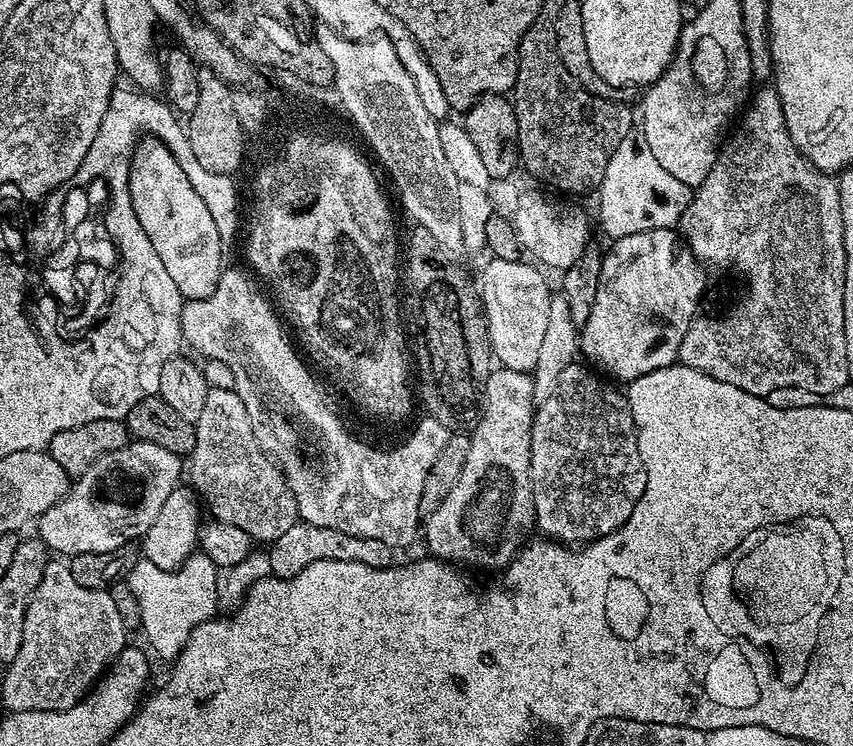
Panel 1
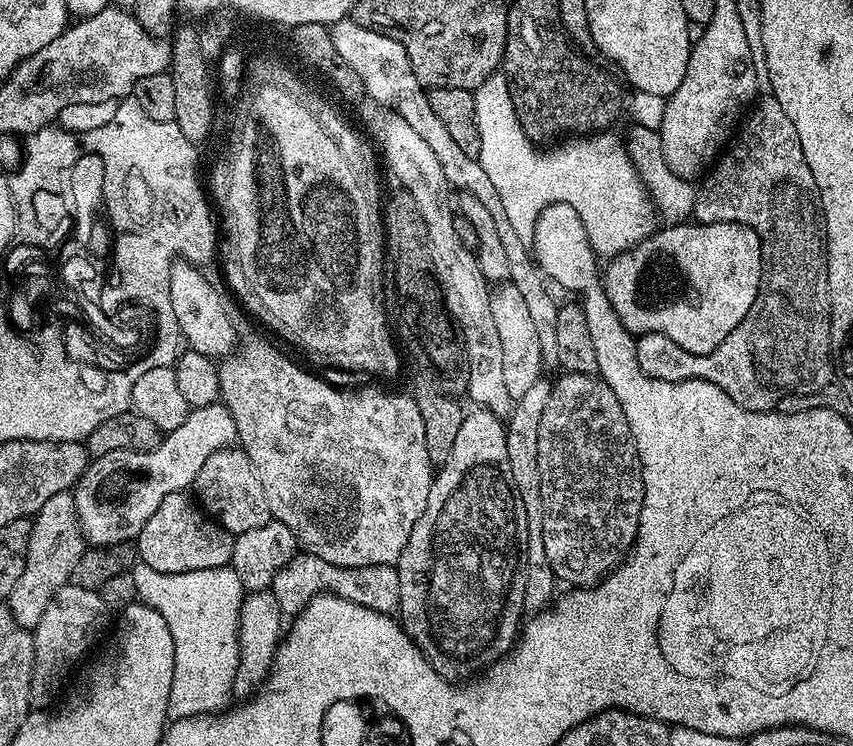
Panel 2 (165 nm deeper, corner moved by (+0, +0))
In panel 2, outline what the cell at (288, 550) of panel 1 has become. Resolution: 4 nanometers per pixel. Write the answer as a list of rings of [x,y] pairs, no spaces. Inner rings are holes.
[[[297,554],[285,568],[280,568],[278,574],[274,574],[270,590],[274,598],[278,598],[281,613],[288,618],[296,617],[315,596],[325,590],[331,590],[335,595],[367,608],[377,608],[379,612],[392,614],[400,607],[398,574],[390,564],[370,568],[343,568],[311,554]]]

